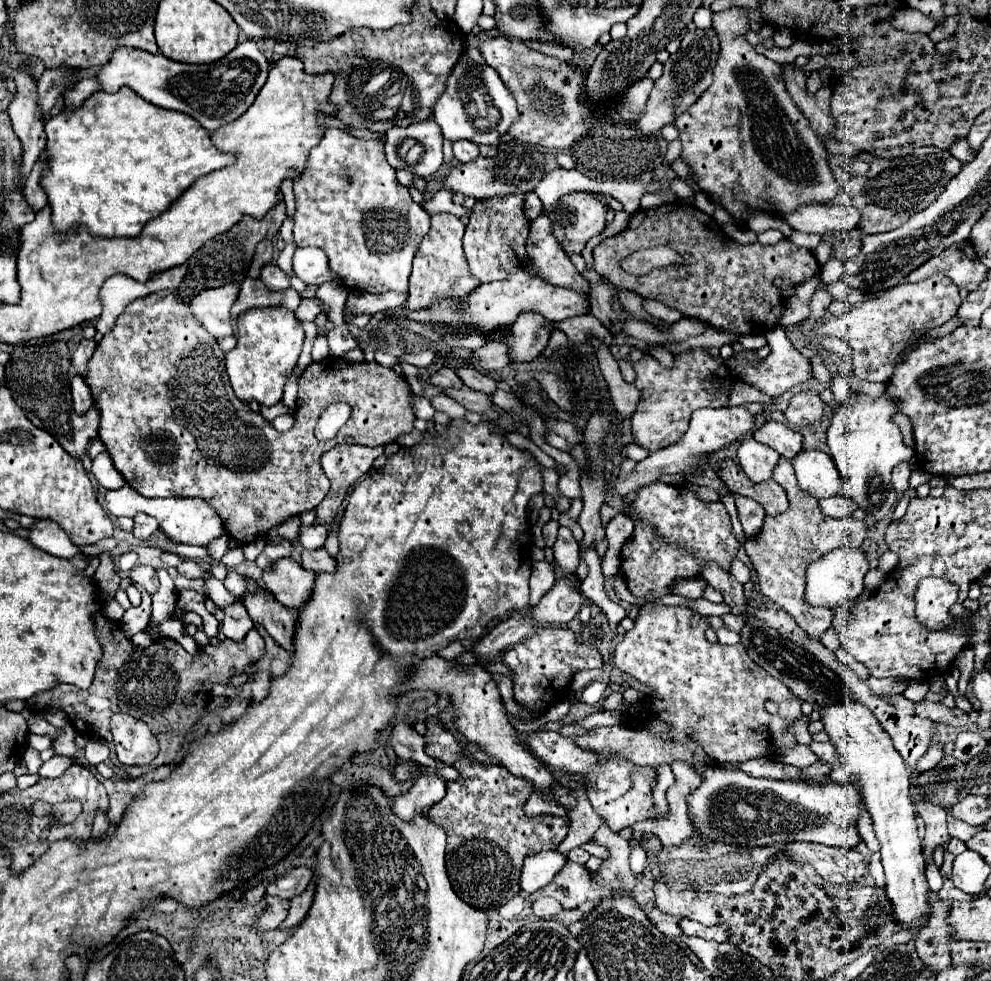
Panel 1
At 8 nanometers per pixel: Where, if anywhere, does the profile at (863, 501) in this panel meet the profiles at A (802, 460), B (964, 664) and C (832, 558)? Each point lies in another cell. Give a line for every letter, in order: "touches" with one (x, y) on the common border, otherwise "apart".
A: touches (837, 470)
B: apart
C: apart

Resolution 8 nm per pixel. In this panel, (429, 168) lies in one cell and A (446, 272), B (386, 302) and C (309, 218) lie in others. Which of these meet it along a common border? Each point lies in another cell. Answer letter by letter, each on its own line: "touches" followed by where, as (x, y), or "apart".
A: apart
B: apart
C: touches (385, 156)

